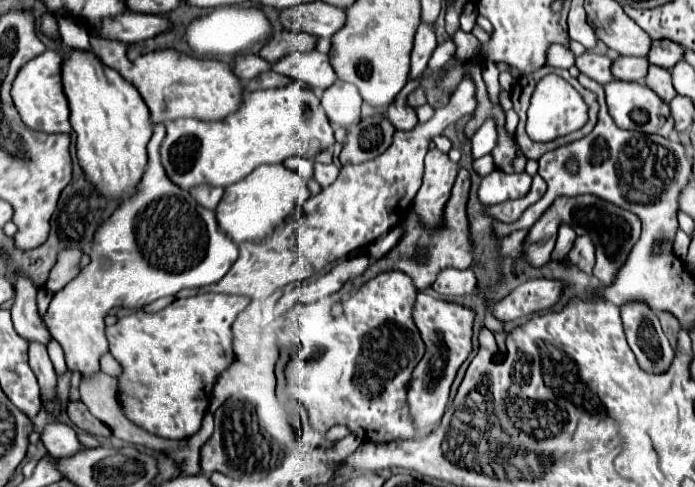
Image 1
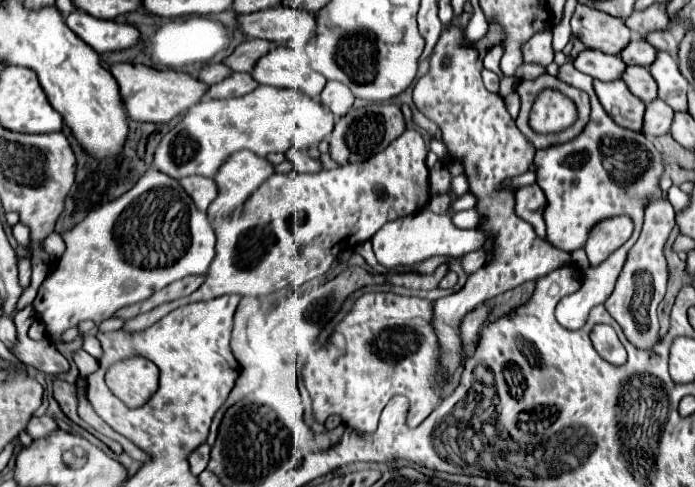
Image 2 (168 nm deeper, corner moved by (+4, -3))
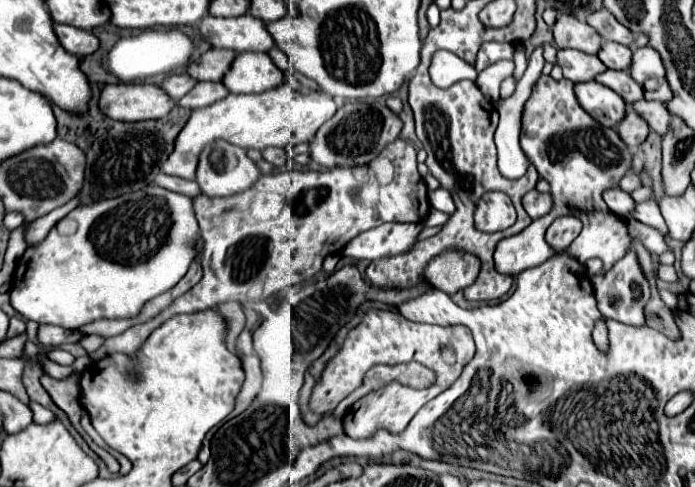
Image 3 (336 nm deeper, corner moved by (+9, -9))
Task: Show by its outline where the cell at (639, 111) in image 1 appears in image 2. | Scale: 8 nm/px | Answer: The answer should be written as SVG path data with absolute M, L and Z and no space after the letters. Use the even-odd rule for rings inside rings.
M621 79L609 81L609 83L593 81L593 87L599 97L599 103L615 123L619 123L621 127L639 131L639 127L643 125L645 105L641 103L641 99L631 95L631 91Z

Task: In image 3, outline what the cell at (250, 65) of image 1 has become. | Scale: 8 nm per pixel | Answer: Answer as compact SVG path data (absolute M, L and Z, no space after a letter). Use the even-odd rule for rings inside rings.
M184 73L184 75L170 75L170 77L164 79L162 89L164 89L170 97L180 99L180 97L186 95L196 83L198 83L198 81L196 81L194 77L190 77L190 75L186 75L186 73Z

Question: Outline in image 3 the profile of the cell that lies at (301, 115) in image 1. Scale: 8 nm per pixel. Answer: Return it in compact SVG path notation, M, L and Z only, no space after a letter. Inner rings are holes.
M288 83L278 89L250 95L228 95L222 101L216 101L208 107L194 109L182 133L174 141L174 151L168 161L162 165L162 173L176 175L182 179L194 179L198 169L198 157L210 141L228 141L244 149L266 147L288 147L294 143L308 143L314 139L314 133L336 113L336 103L324 91L294 91Z

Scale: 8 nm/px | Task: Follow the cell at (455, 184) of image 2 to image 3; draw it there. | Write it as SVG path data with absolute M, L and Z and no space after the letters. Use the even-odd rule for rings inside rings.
M440 187L440 189L432 191L432 193L428 193L428 197L430 197L430 205L432 205L434 209L444 211L444 213L450 213L450 215L454 213L452 195L450 195L450 191L446 191L444 187Z

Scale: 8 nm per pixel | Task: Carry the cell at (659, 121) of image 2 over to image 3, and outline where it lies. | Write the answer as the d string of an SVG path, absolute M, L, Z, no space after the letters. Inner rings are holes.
M628 109L624 121L618 125L616 131L630 149L636 149L640 143L646 141L650 127L646 125L646 121L642 121L642 117L638 117L638 113L634 113L634 109Z

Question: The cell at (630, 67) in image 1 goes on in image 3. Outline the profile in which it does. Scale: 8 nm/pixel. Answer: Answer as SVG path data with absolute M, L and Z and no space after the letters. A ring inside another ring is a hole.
M560 49L556 63L562 65L564 77L574 83L594 81L598 73L606 71L606 65L602 65L596 55L588 55L576 49Z

